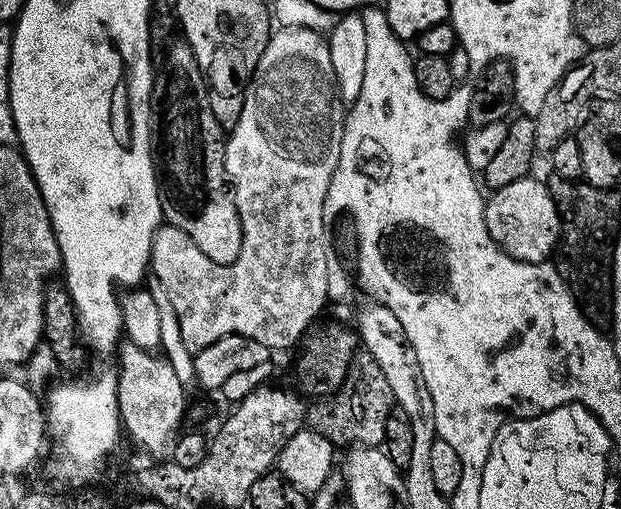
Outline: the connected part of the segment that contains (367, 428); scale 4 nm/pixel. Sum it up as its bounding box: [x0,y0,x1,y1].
[306,351,394,447]

